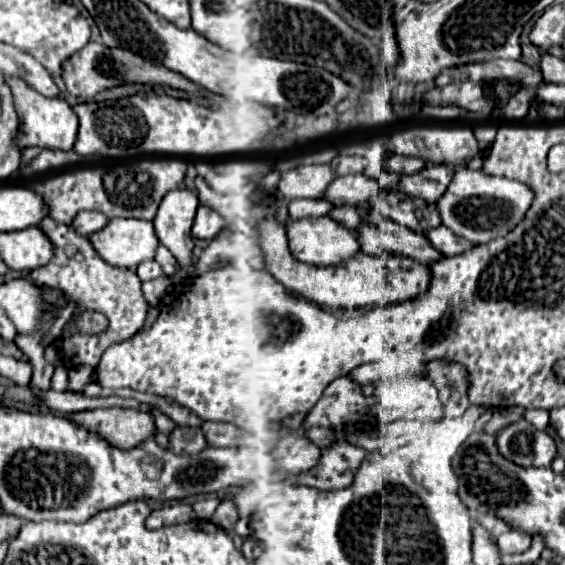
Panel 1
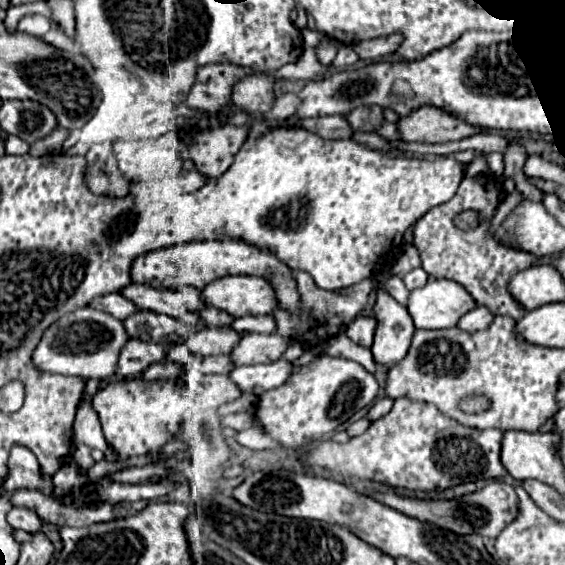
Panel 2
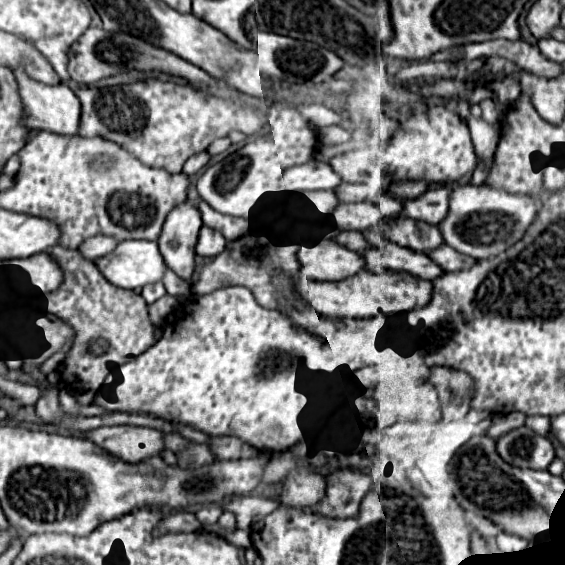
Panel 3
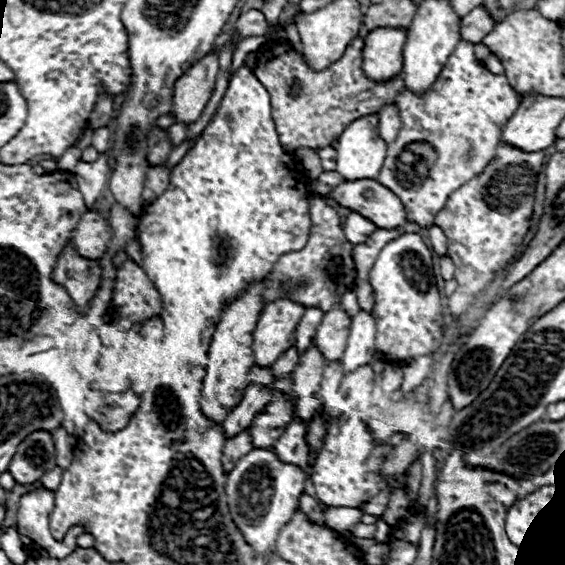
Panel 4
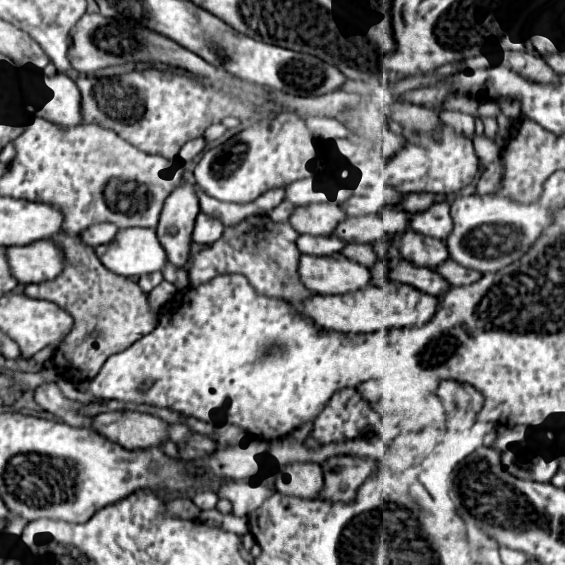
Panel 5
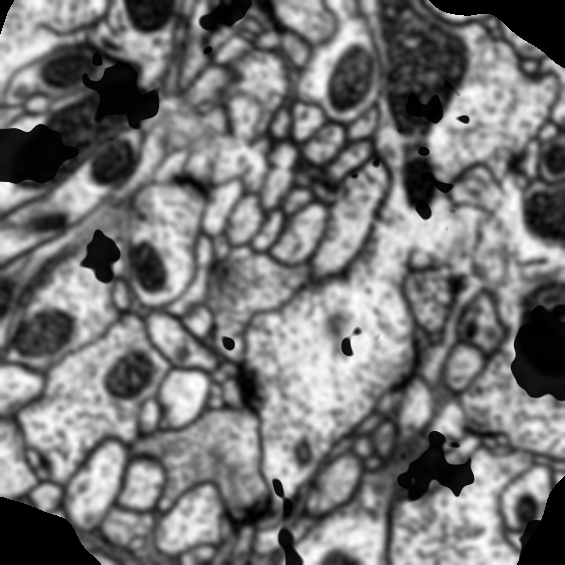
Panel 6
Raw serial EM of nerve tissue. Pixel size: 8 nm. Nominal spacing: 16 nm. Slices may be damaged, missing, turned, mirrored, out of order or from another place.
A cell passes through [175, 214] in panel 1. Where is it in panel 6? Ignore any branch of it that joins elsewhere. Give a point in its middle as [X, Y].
[166, 331]

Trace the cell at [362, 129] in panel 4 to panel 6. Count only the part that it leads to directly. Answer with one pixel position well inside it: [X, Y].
[184, 394]

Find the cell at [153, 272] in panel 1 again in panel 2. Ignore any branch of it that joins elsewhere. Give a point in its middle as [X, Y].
[415, 278]

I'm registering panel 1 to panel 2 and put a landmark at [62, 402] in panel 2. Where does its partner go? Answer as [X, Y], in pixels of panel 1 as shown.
[508, 149]

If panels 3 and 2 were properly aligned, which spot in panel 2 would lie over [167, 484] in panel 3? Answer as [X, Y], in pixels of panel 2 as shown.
[389, 87]

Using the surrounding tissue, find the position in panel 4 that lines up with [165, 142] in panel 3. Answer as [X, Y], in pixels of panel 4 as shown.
[467, 218]

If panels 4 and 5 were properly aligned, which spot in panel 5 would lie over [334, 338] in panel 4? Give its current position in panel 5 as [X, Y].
[318, 216]

